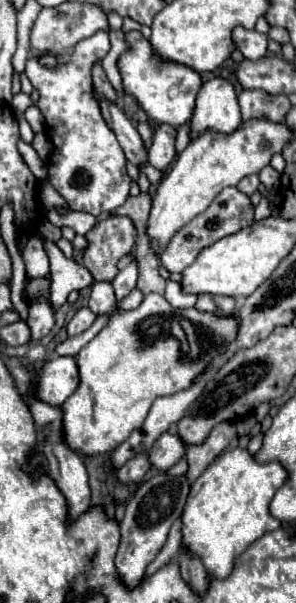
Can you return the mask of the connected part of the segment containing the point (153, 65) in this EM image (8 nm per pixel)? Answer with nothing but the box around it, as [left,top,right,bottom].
[118,31,202,127]

